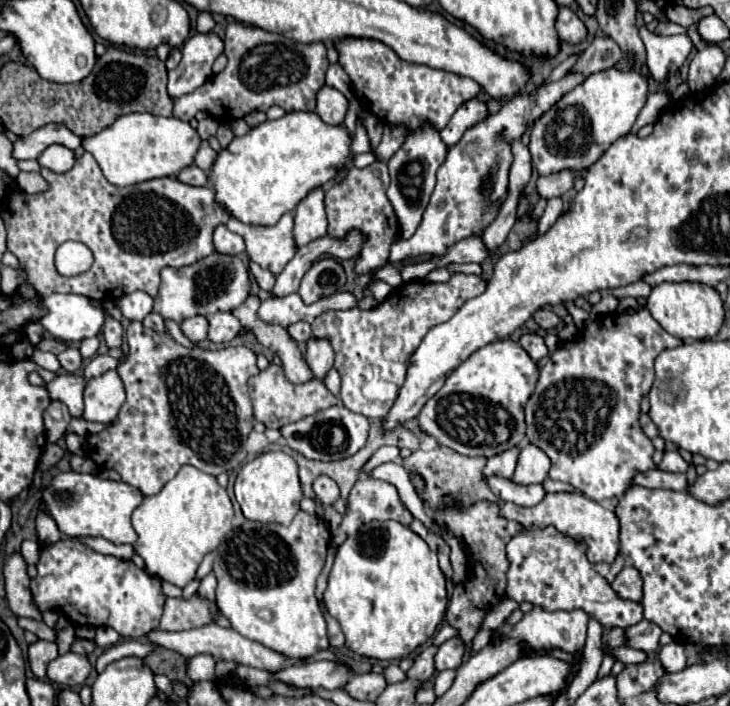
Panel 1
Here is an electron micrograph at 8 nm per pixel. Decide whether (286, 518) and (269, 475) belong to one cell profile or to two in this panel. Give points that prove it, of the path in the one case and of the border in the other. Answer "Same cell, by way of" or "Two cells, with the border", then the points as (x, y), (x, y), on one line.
Same cell, by way of (281, 497)

